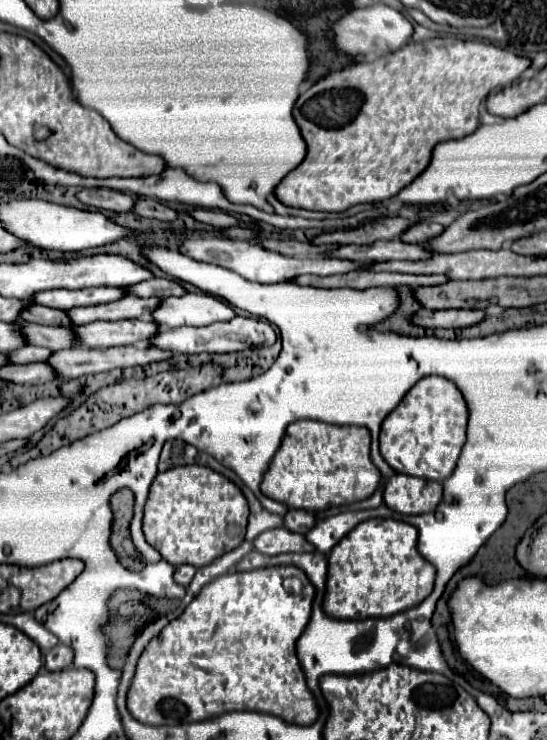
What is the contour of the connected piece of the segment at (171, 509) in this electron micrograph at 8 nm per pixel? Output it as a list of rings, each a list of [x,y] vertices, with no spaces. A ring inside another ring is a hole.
[[[177,466],[169,468],[165,472],[159,472],[151,484],[151,492],[145,504],[145,516],[143,516],[143,534],[145,540],[173,566],[179,564],[191,564],[195,568],[211,564],[215,558],[223,556],[225,552],[235,550],[243,538],[245,538],[245,526],[247,526],[247,500],[243,498],[241,490],[227,480],[225,476],[217,474],[215,470],[209,470],[205,466]]]

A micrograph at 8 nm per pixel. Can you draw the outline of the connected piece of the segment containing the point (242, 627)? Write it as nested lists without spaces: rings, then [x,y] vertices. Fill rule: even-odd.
[[[293,566],[231,572],[209,582],[183,614],[171,620],[139,656],[127,694],[131,716],[145,724],[189,724],[189,718],[197,722],[233,710],[253,710],[281,716],[291,724],[313,724],[317,720],[317,706],[295,656],[295,642],[309,622],[313,596],[313,584],[309,584],[305,572]],[[289,576],[301,580],[303,590],[299,594],[285,590],[283,580]]]

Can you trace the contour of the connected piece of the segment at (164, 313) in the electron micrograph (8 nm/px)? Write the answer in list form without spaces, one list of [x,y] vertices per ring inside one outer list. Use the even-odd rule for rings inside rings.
[[[183,294],[179,298],[163,298],[153,310],[153,322],[159,326],[205,326],[235,316],[233,308],[211,294]]]

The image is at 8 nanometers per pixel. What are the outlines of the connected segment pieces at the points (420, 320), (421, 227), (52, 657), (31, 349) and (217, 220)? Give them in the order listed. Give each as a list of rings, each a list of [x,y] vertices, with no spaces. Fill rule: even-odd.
[[[421,308],[411,318],[413,324],[423,328],[467,328],[485,318],[479,310],[427,310]]]
[[[417,222],[417,224],[409,226],[401,234],[401,240],[411,242],[411,244],[425,244],[425,240],[431,240],[431,236],[437,236],[439,232],[443,232],[441,224],[435,224],[435,222]]]
[[[57,644],[45,654],[45,668],[49,672],[57,672],[63,668],[69,668],[73,664],[73,650],[65,644]]]
[[[21,346],[7,354],[9,364],[29,364],[29,362],[45,362],[45,356],[49,356],[49,348],[41,346]]]
[[[195,208],[195,210],[189,210],[189,216],[193,216],[195,220],[199,220],[199,222],[203,222],[203,224],[213,226],[213,228],[229,228],[229,226],[233,226],[233,224],[239,224],[231,214],[221,212],[221,210]]]

